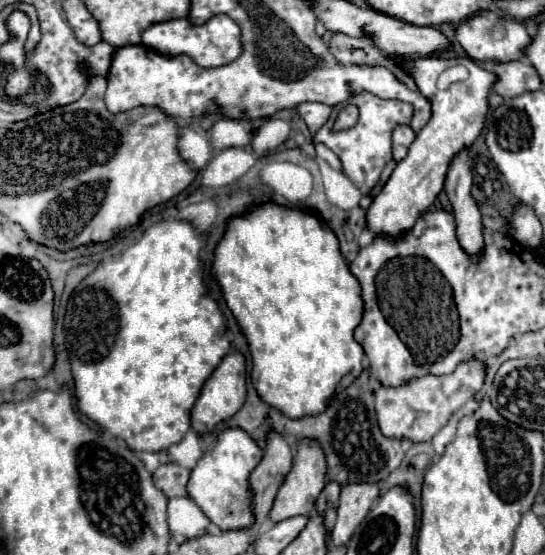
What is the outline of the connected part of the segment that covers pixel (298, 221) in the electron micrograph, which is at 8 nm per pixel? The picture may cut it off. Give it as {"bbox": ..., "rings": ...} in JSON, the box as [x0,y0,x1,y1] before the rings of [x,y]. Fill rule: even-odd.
{"bbox":[212,203,364,419],"rings":[[[266,203],[266,205],[260,205],[260,207],[252,207],[248,213],[230,219],[228,231],[226,231],[226,235],[222,237],[222,241],[218,243],[218,247],[214,251],[212,273],[218,279],[226,303],[228,303],[230,311],[234,313],[240,329],[244,331],[246,339],[248,339],[250,353],[252,353],[252,385],[254,385],[254,389],[258,391],[258,395],[260,395],[260,399],[264,403],[268,403],[270,407],[278,409],[282,415],[286,415],[290,419],[320,415],[330,405],[330,401],[332,401],[330,397],[334,397],[334,393],[338,389],[346,389],[348,385],[352,385],[358,379],[358,375],[362,373],[364,351],[362,351],[362,347],[354,339],[354,329],[362,321],[362,313],[364,313],[362,287],[360,287],[358,279],[350,273],[350,269],[348,269],[340,249],[338,249],[338,239],[328,229],[328,225],[324,225],[324,221],[320,221],[318,217],[314,217],[308,211],[286,209],[286,207],[280,207],[276,203]]]}

